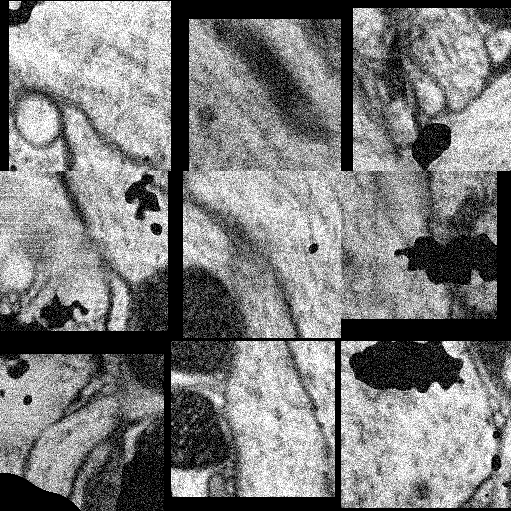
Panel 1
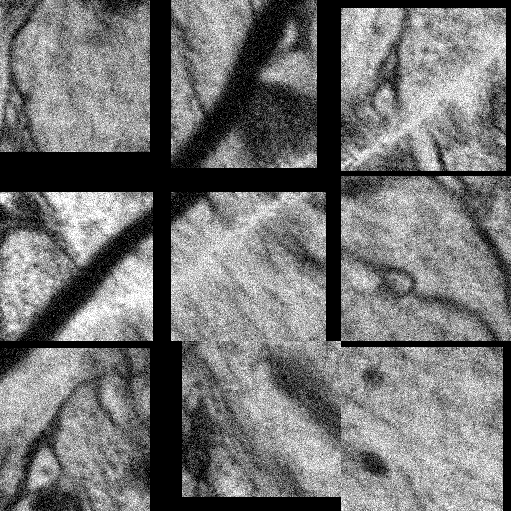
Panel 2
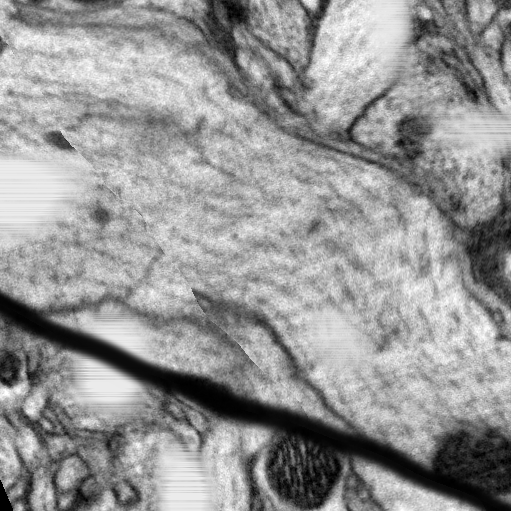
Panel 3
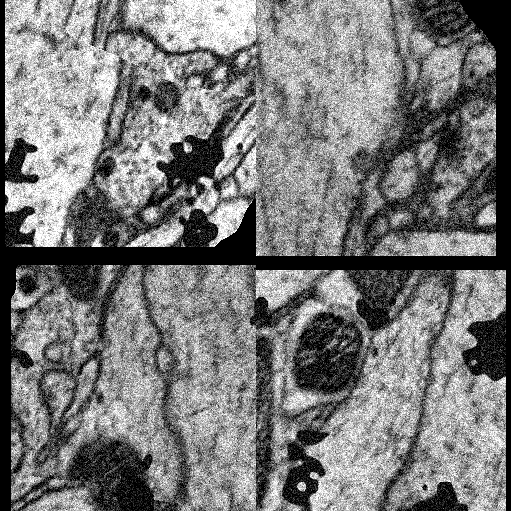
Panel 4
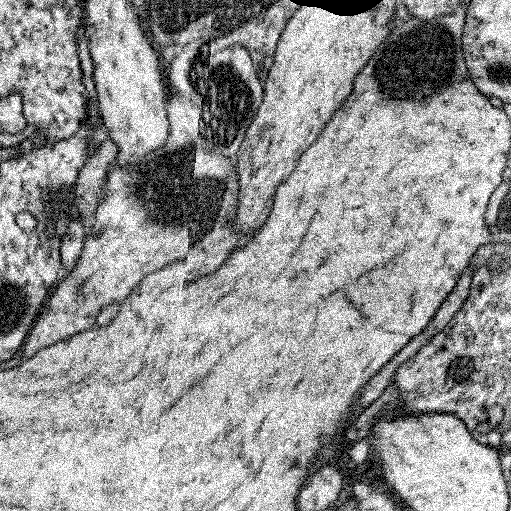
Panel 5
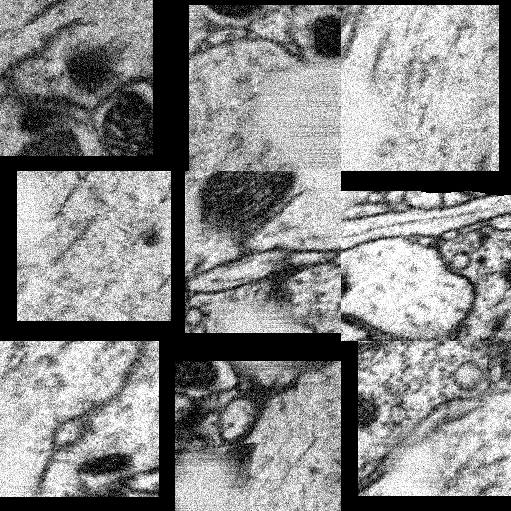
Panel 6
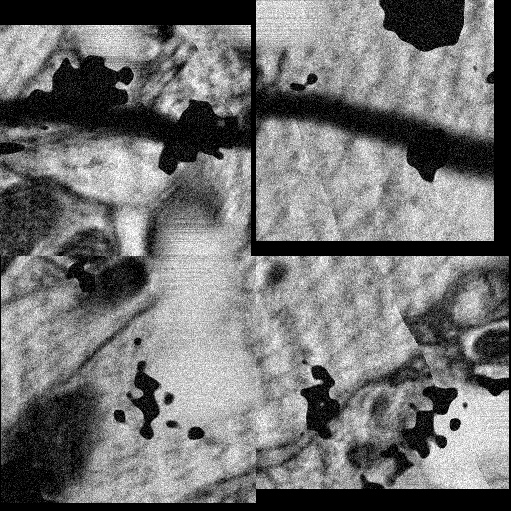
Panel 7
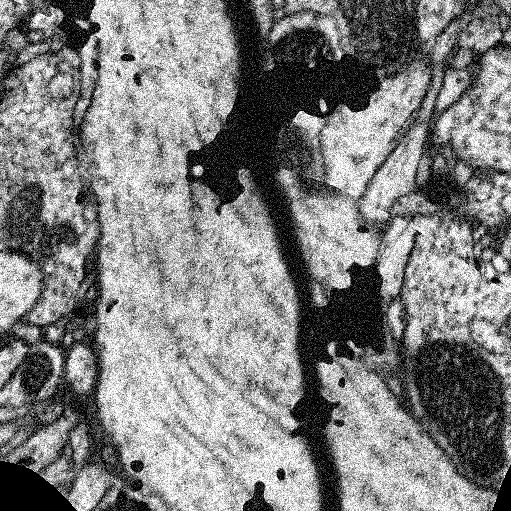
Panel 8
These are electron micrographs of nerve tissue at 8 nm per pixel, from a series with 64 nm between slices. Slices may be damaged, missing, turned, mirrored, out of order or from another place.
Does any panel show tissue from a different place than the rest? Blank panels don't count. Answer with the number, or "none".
none

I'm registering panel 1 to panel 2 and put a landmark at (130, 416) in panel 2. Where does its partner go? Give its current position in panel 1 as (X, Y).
(419, 81)

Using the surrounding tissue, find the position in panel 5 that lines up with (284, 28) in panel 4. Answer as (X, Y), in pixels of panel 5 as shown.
(133, 469)

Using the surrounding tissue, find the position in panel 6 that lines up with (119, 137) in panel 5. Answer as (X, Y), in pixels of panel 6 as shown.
(288, 242)

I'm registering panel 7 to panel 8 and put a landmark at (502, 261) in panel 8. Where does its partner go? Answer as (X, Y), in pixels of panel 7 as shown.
(163, 50)

